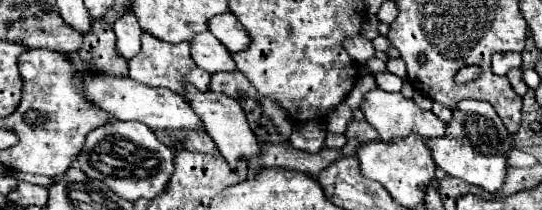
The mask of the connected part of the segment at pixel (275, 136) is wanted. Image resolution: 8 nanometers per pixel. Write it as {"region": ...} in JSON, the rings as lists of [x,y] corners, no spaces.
{"region":[[[239,71],[213,73],[209,87],[211,87],[211,91],[225,93],[225,95],[239,101],[239,105],[243,107],[243,111],[247,115],[247,121],[249,121],[253,133],[259,137],[261,143],[285,143],[285,141],[289,141],[289,135],[293,131],[293,123],[287,117],[287,111],[283,111],[283,107],[279,107],[279,103],[271,101],[269,97],[259,95],[259,91],[251,85],[251,81],[243,73],[239,73]]]}

